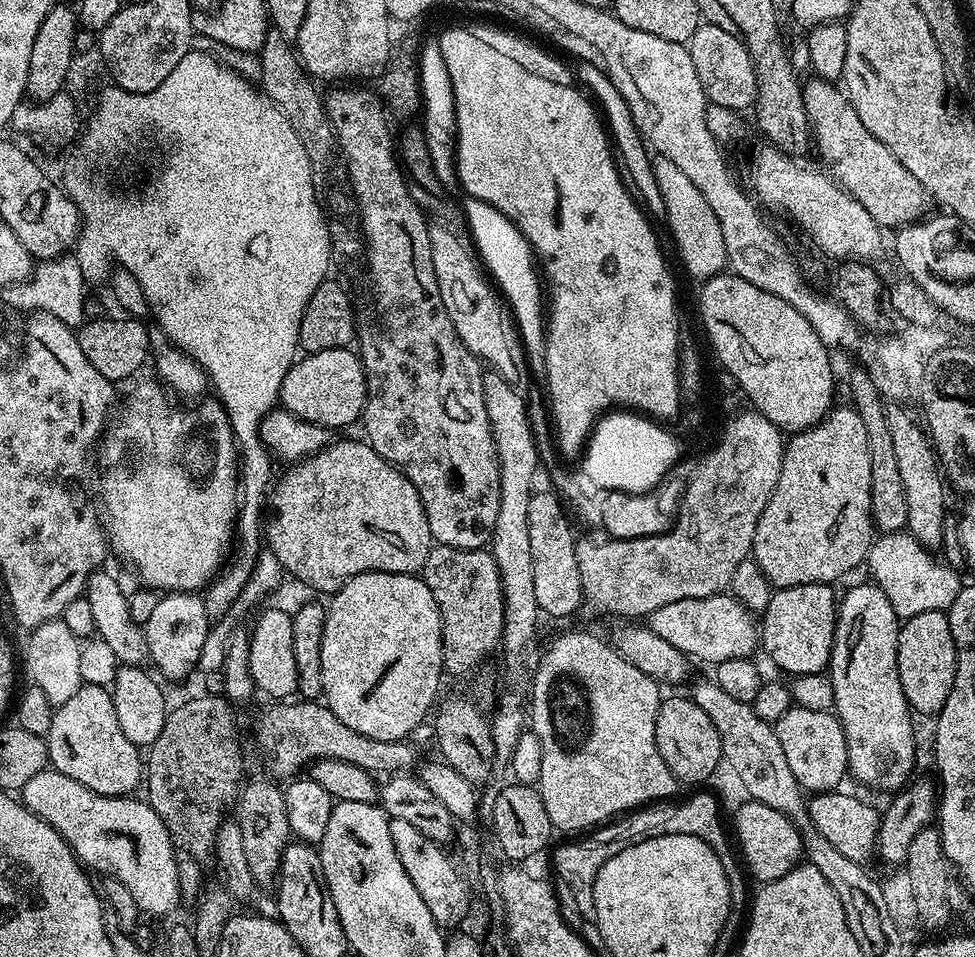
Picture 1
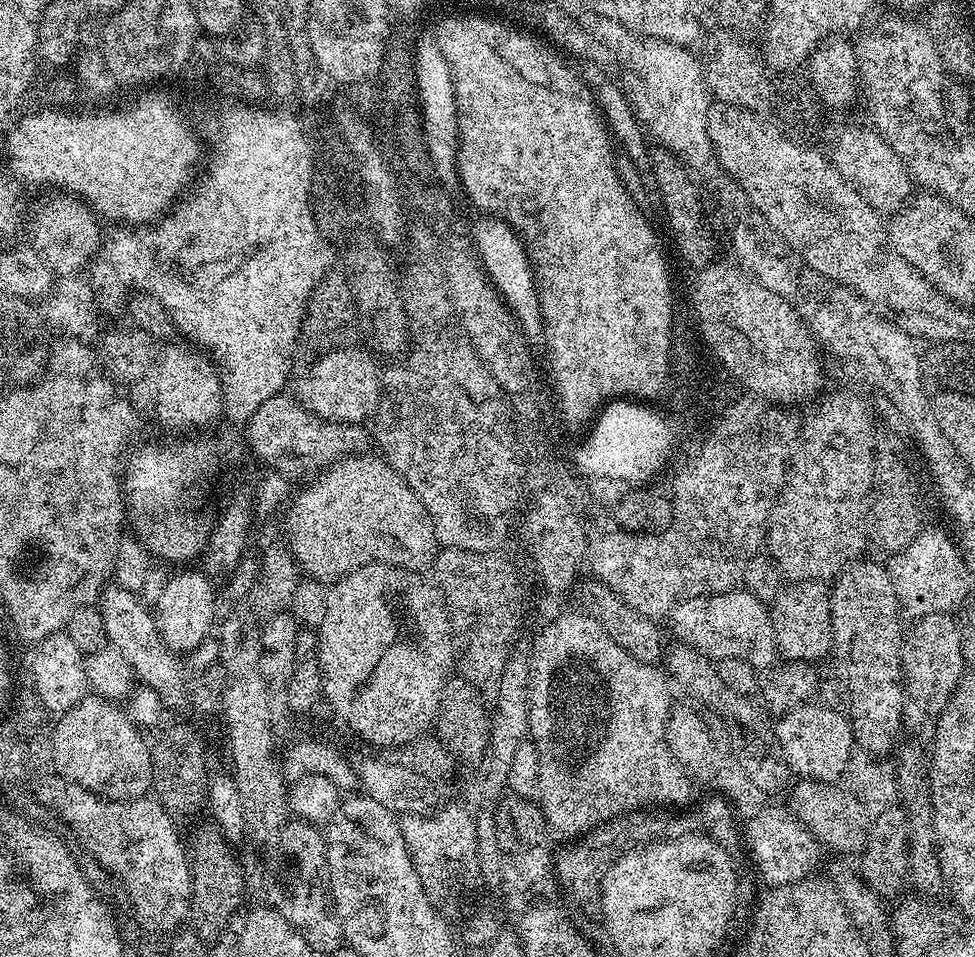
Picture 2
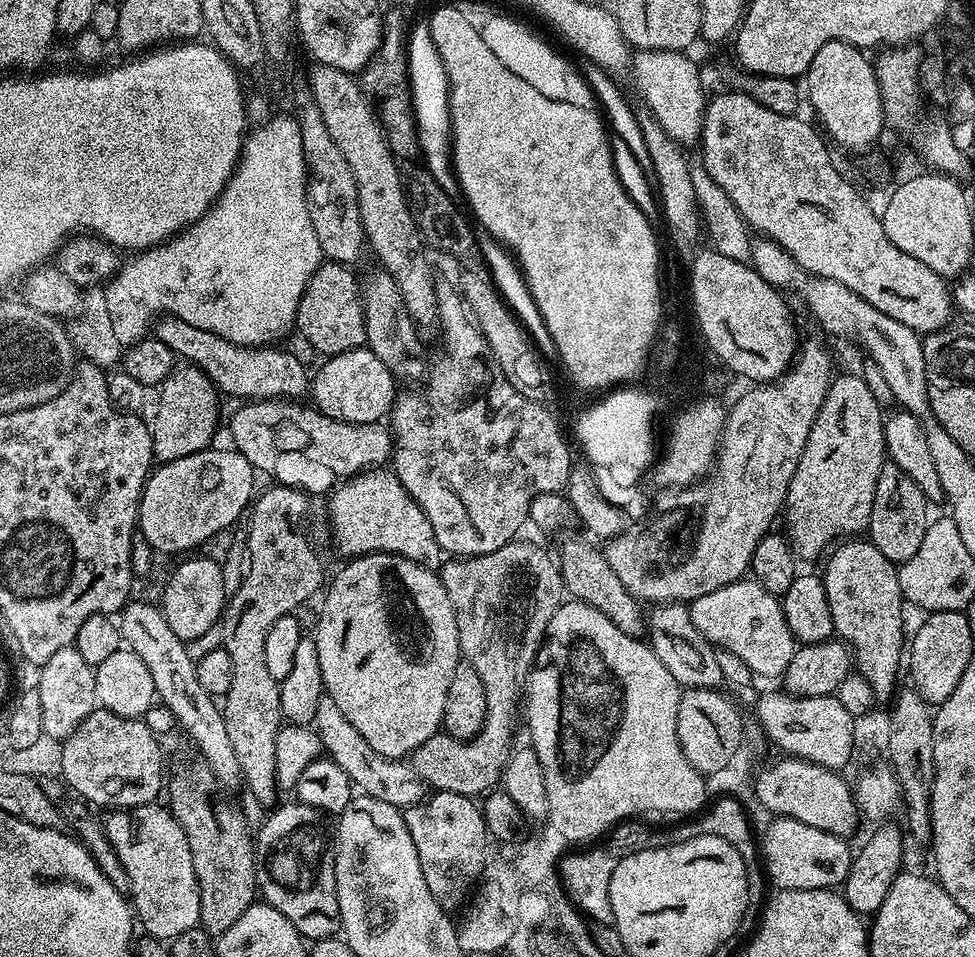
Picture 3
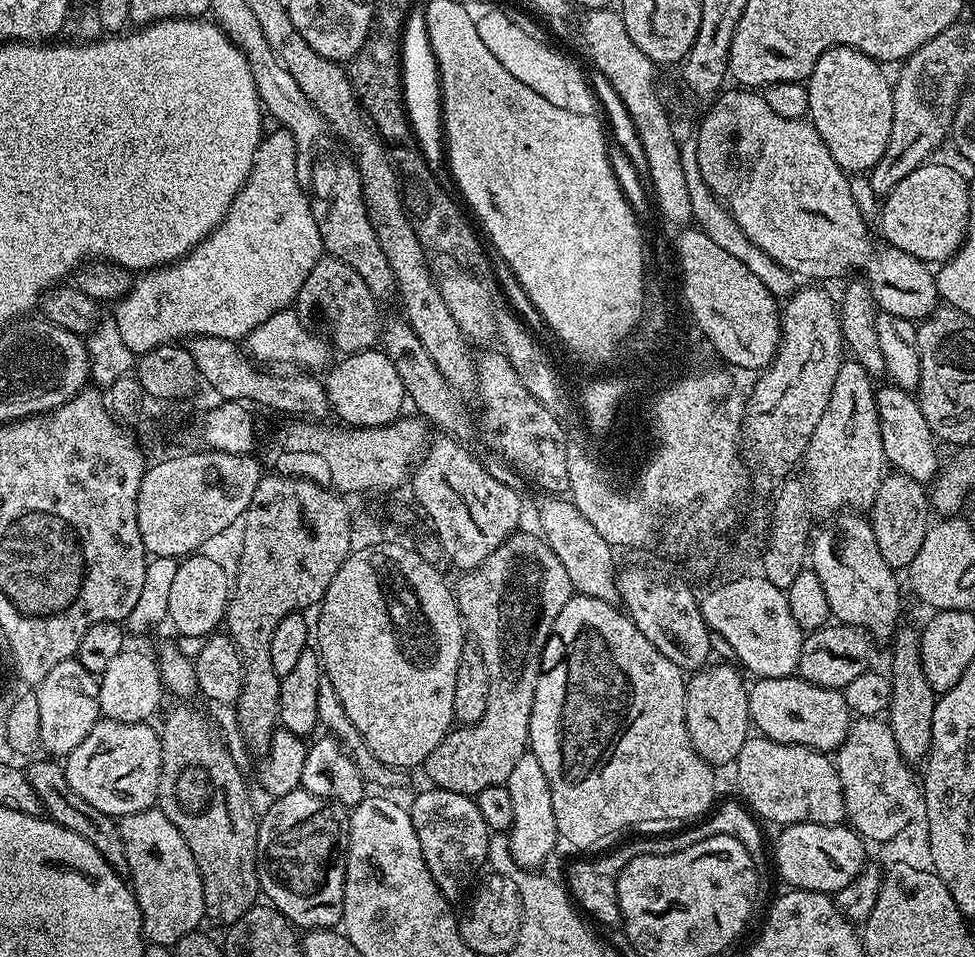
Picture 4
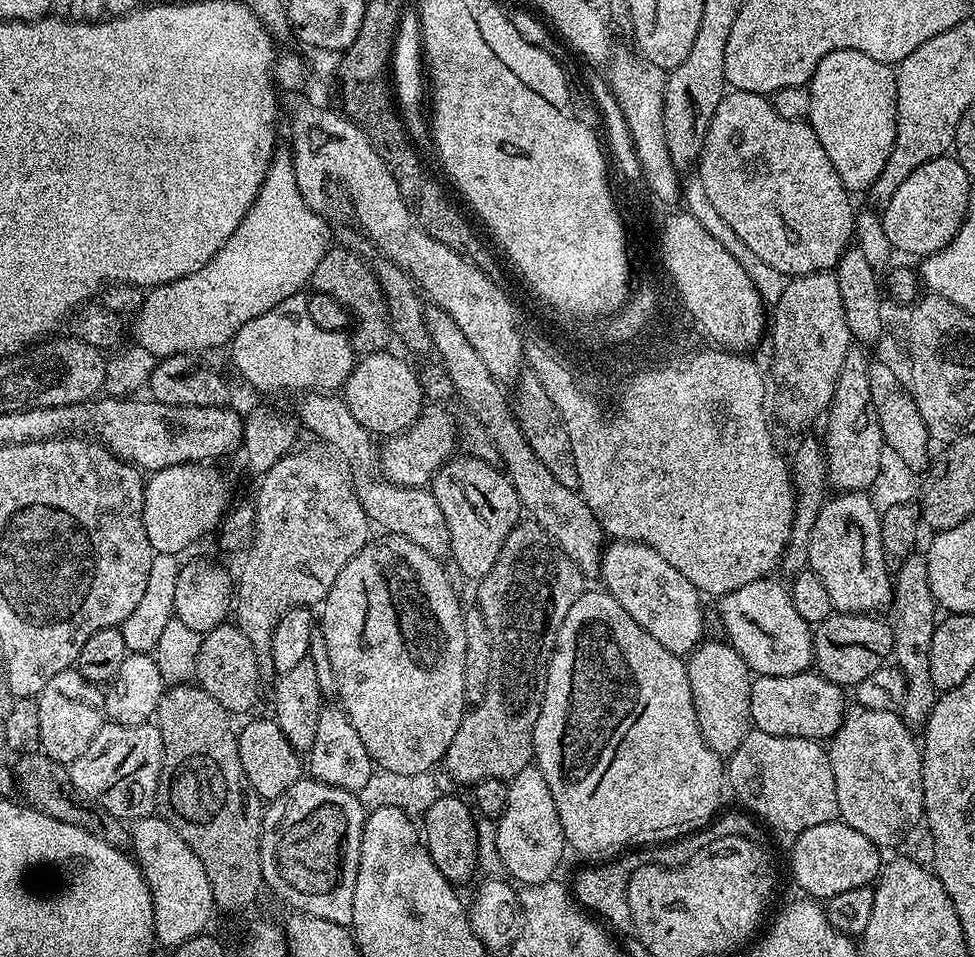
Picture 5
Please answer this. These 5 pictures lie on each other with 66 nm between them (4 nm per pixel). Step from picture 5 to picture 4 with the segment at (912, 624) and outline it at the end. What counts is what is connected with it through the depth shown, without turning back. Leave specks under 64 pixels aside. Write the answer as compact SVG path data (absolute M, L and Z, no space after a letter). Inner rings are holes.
M897 627L891 637L892 643L892 685L891 704L886 711L886 723L891 728L897 746L908 762L923 761L932 749L932 719L938 693L926 682L926 670L922 670L919 631L912 628Z

